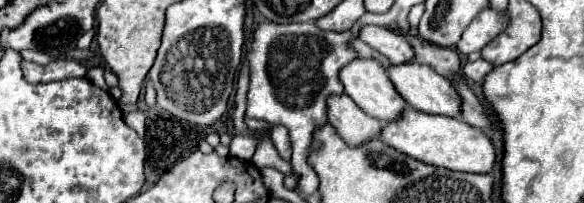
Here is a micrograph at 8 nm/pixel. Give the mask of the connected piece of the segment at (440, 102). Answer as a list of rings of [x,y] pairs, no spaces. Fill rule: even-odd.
[[[416,60],[404,62],[404,64],[390,64],[388,66],[388,76],[392,80],[392,84],[396,86],[398,94],[416,110],[428,112],[428,114],[444,114],[444,116],[452,116],[458,118],[460,114],[460,96],[456,94],[454,86],[450,84],[448,78],[442,78],[436,70],[432,70],[432,66],[420,64]]]

